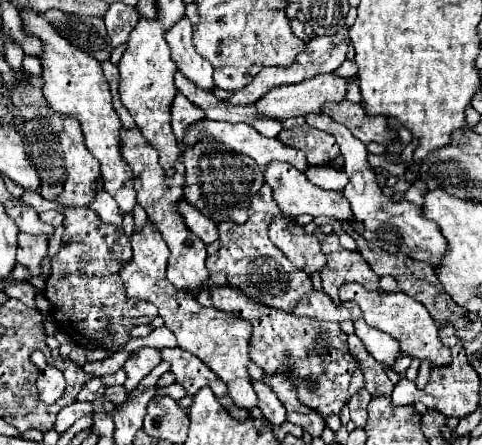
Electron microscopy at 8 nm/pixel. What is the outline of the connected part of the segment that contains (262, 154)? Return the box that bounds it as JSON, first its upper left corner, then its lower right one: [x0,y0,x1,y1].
[185,121,309,173]

